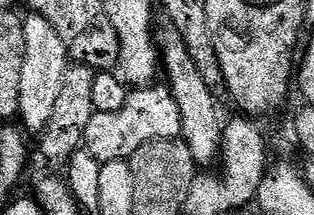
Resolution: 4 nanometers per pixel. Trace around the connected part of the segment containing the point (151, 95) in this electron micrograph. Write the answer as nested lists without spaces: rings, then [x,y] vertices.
[[[153,84],[133,89],[126,104],[122,104],[118,112],[93,113],[90,124],[86,124],[82,146],[101,164],[122,162],[131,158],[134,152],[138,152],[142,144],[180,138],[181,132],[182,112],[178,112],[178,104],[171,90],[167,85]]]

